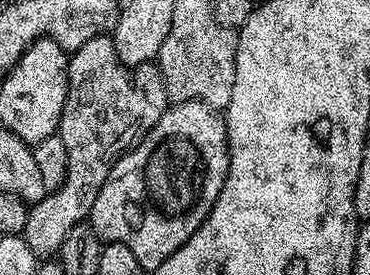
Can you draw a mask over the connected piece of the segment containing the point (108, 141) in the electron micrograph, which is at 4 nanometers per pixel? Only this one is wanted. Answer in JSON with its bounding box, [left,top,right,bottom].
[21,36,168,258]

